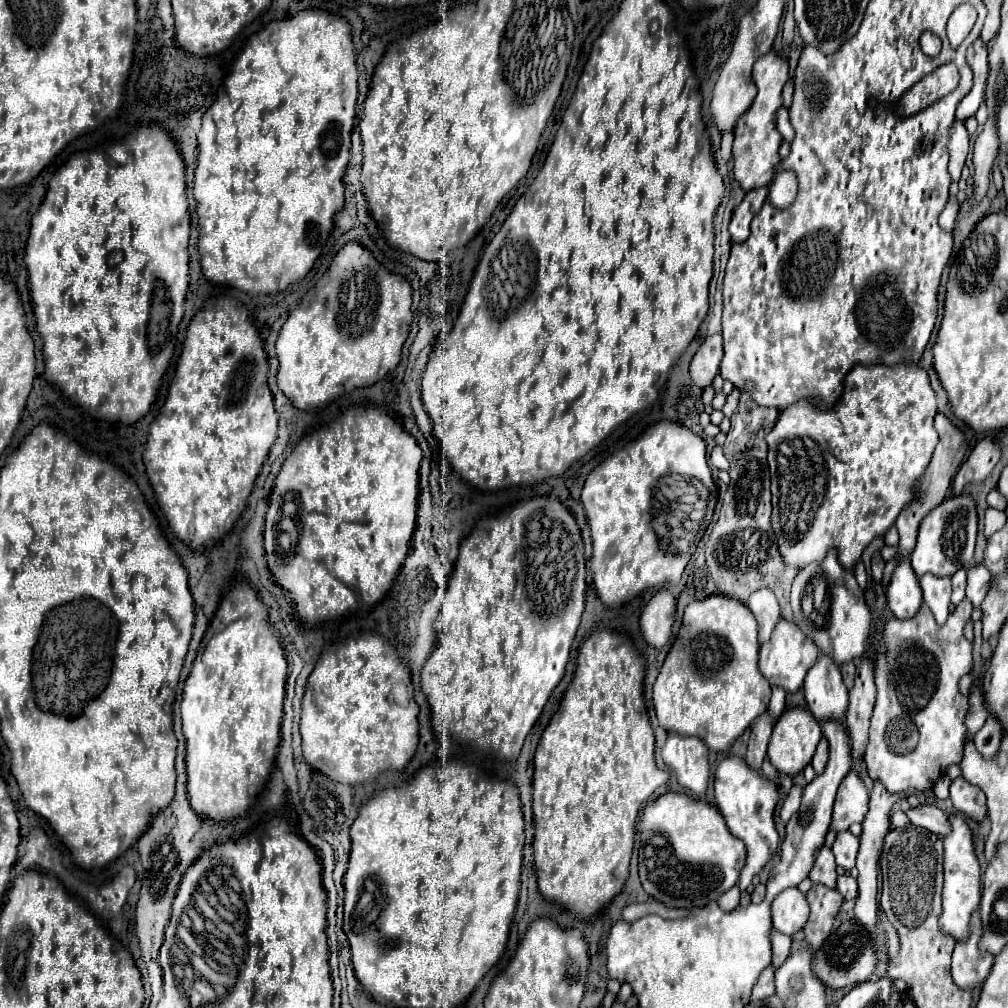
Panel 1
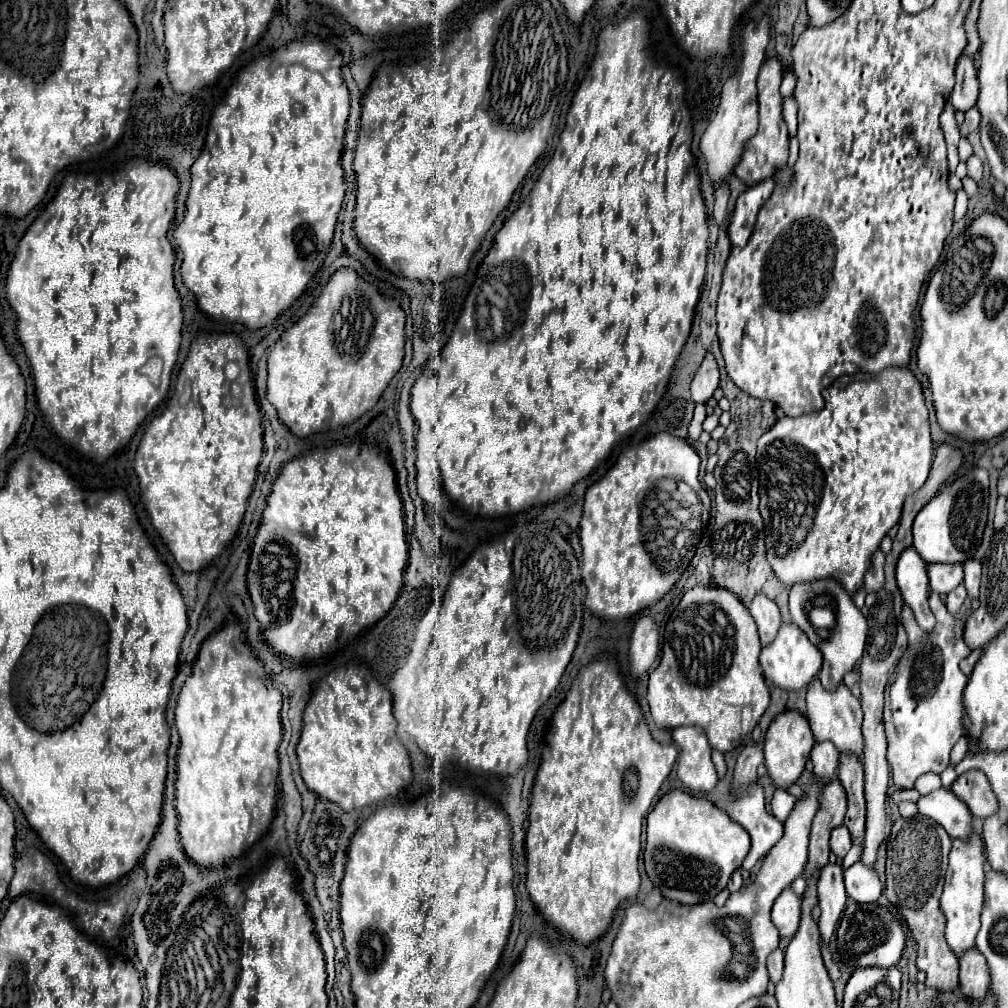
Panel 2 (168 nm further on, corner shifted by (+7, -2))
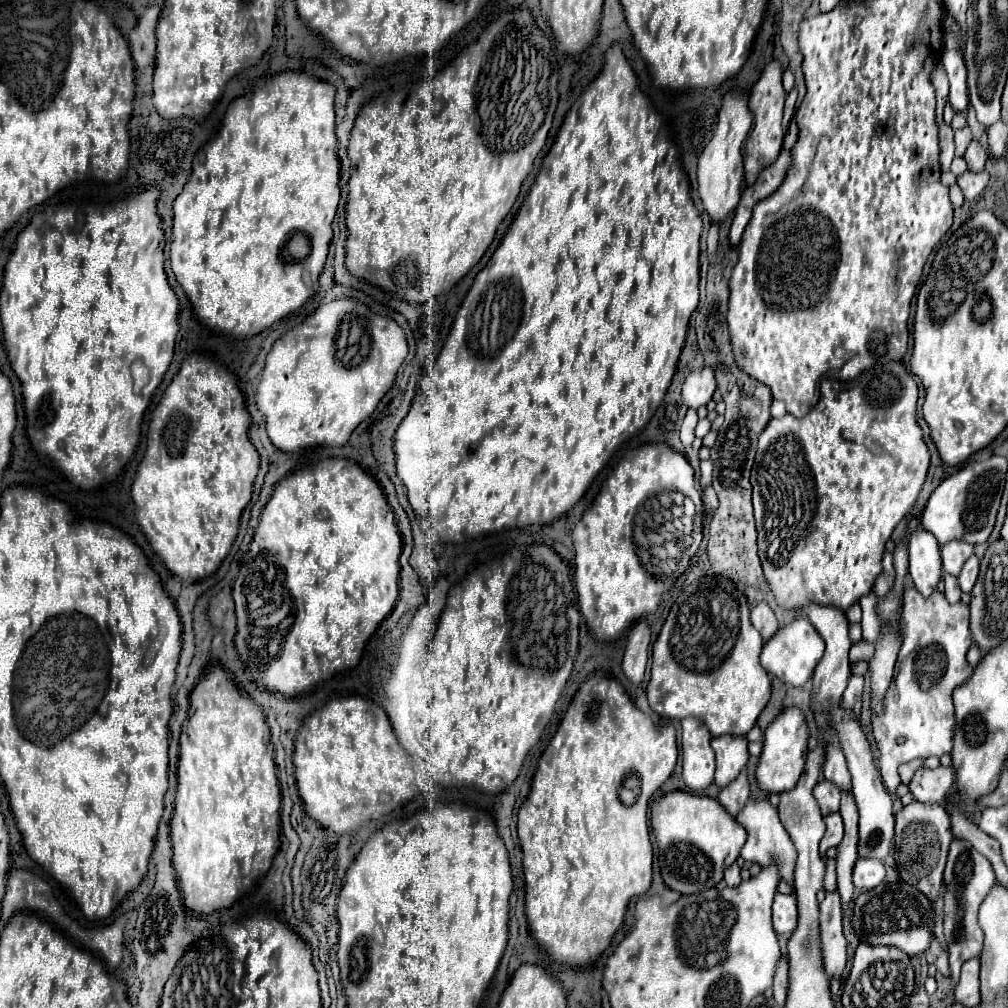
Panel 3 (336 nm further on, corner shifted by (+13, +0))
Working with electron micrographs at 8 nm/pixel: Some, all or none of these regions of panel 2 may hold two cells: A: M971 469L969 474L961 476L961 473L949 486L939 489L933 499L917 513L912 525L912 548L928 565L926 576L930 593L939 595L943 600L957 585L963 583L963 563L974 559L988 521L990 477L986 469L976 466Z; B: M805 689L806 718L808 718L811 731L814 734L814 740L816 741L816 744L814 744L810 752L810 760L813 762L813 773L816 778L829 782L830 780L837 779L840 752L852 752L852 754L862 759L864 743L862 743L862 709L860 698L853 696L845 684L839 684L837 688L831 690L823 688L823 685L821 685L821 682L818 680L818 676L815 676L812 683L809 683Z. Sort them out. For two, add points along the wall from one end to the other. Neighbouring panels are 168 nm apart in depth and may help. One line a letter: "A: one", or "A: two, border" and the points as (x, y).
A: two, border (962, 564), (930, 563), (928, 565)
B: two, border (816, 742), (828, 740), (839, 753)

